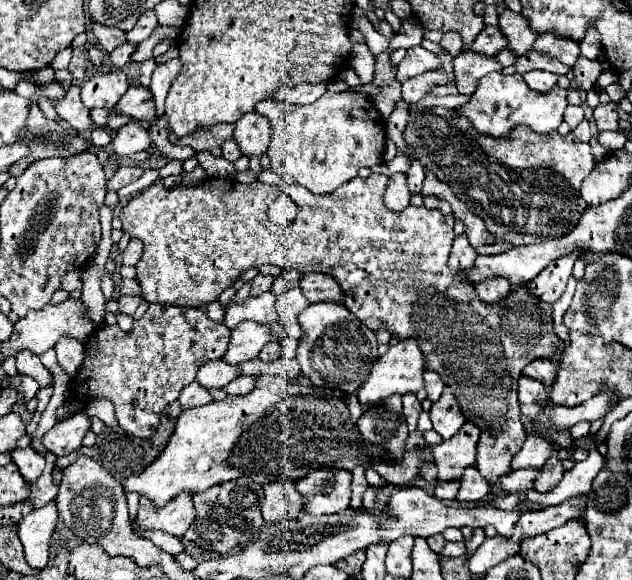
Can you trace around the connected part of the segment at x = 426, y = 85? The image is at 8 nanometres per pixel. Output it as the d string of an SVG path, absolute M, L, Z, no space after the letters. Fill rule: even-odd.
M425 71L413 79L409 79L407 83L403 83L403 101L405 103L417 103L421 97L425 97L433 85L441 85L441 83L447 83L449 79L443 75L443 73L437 73L437 71Z

